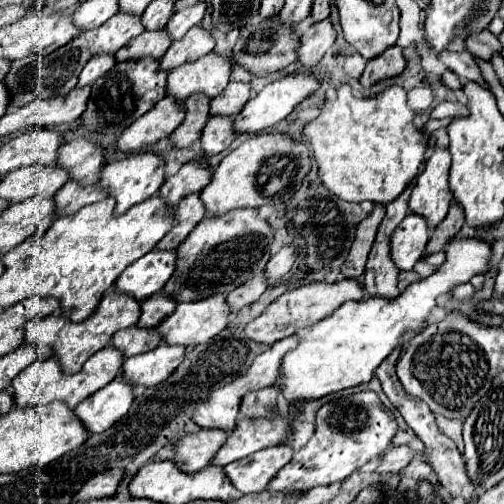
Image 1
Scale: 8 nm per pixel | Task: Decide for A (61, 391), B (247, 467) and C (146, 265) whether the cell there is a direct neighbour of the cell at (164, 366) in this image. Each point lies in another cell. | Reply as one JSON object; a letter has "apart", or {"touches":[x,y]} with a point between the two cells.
{"A":{"touches":[120,367]},"B":"apart","C":"apart"}

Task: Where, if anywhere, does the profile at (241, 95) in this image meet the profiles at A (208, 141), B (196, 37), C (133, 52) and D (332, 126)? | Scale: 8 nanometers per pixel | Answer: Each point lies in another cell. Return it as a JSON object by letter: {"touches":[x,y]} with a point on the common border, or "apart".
{"A":{"touches":[222,115]},"B":"apart","C":"apart","D":"apart"}

